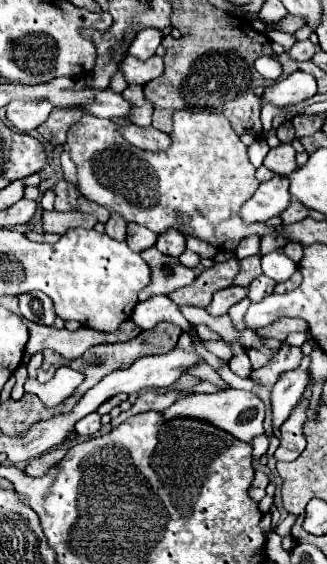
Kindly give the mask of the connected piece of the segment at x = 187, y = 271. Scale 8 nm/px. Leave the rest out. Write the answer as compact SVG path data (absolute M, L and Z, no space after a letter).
M154 246L148 250L142 250L140 256L152 270L152 280L150 280L148 288L144 288L144 292L140 292L140 300L148 300L154 294L170 294L172 290L192 284L196 278L192 268L182 266L178 258L164 256Z

